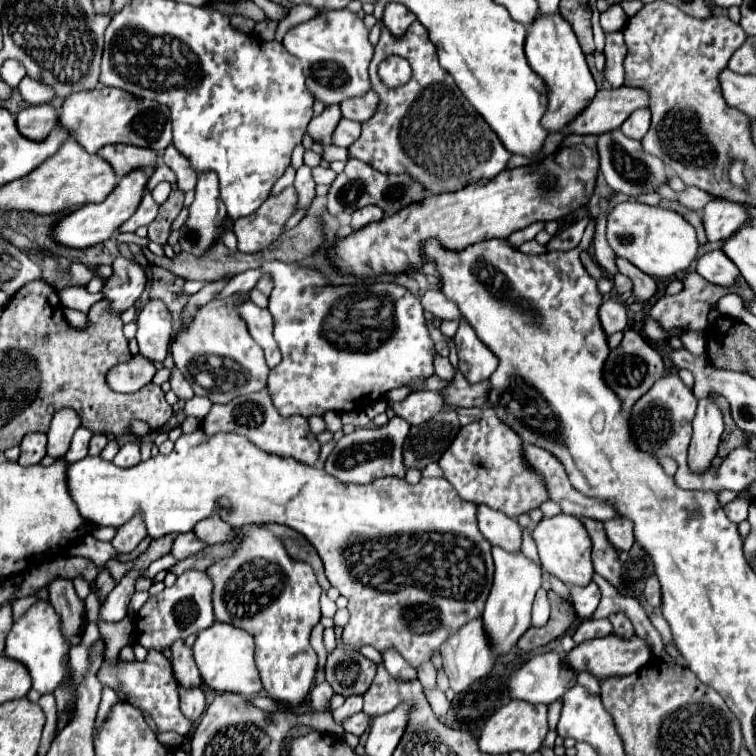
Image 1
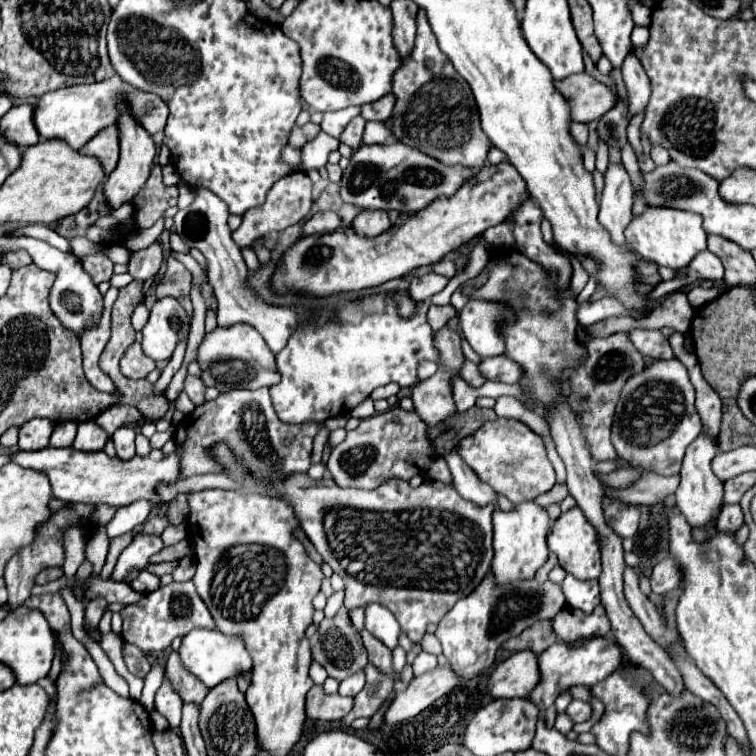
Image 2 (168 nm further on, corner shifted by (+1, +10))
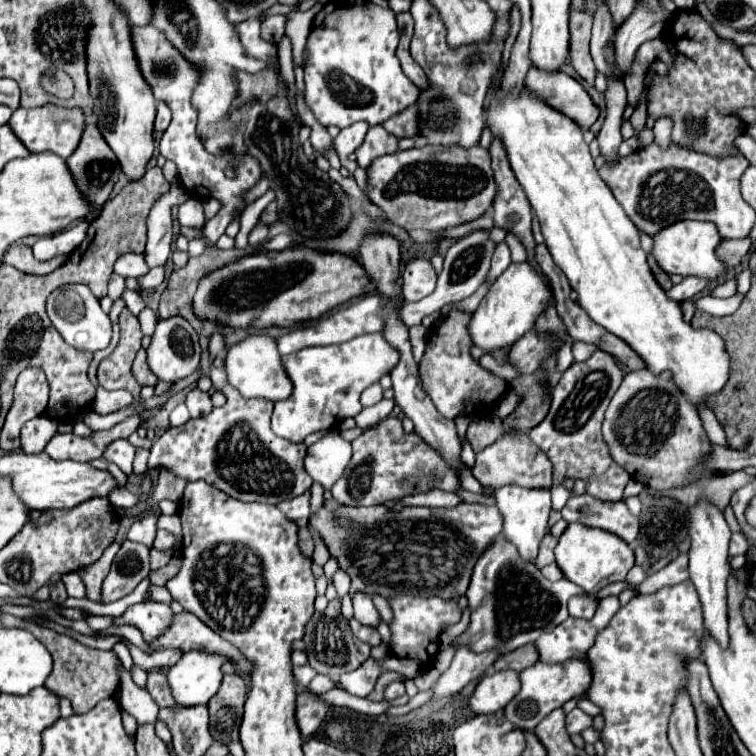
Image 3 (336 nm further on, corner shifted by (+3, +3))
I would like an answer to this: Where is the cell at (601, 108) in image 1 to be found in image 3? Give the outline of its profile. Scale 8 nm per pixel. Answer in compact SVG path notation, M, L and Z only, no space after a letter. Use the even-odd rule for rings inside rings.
M530 67L524 83L530 91L536 91L536 95L540 95L548 105L576 121L582 129L588 129L600 115L598 105L590 99L586 89L562 71L546 73Z

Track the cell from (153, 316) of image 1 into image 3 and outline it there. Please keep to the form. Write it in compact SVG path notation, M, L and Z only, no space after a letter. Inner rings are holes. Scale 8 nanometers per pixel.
M168 317L156 323L156 331L152 335L152 343L148 347L148 367L156 373L158 379L166 383L174 383L176 379L188 377L200 363L200 343L196 329L184 317Z

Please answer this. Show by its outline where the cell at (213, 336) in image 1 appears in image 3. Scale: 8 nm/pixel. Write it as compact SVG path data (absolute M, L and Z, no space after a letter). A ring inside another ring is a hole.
M248 335L242 341L230 345L224 359L224 369L228 383L236 387L244 397L264 397L270 401L278 401L292 393L292 383L288 383L288 377L280 367L276 343L268 335Z

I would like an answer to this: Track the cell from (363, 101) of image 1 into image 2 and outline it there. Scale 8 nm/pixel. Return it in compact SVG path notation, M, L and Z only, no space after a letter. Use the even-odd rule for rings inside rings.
M388 94L388 96L380 98L380 100L374 102L374 104L362 106L362 116L364 116L366 120L386 122L386 120L390 120L390 116L394 114L394 104L396 104L394 94Z

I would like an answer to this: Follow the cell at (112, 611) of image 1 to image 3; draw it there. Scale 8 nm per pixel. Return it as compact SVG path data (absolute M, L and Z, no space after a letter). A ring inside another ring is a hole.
M150 511L142 519L138 519L128 531L128 541L152 547L154 545L154 537L156 537L156 519L158 519L156 511Z

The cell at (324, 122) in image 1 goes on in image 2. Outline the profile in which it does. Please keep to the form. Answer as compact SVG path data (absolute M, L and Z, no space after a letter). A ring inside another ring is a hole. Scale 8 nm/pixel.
M352 106L352 108L344 108L338 112L326 112L324 120L322 120L322 130L334 138L340 138L340 134L344 132L346 124L350 124L350 120L354 116L360 114L360 108Z

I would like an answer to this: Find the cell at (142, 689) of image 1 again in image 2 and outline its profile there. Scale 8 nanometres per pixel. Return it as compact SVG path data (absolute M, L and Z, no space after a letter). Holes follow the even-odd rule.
M164 680L158 694L156 694L156 710L168 718L170 728L178 730L180 724L180 712L182 712L182 700L180 696L170 688L170 684Z

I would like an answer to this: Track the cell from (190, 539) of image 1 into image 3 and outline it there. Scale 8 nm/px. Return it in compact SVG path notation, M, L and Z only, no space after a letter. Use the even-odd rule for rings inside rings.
M158 531L158 535L156 535L156 543L154 543L154 549L158 549L158 551L168 551L168 549L172 549L176 545L176 537L172 535L172 533L168 533L168 531Z

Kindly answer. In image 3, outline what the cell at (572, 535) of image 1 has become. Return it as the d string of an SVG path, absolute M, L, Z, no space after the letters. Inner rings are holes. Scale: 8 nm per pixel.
M572 523L558 539L556 563L568 581L576 583L586 593L598 593L614 581L626 581L626 575L634 565L634 553L618 535L582 523Z

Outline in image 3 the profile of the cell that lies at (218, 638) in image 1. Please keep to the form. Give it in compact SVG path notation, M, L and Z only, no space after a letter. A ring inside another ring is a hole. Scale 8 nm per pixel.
M186 651L168 671L168 683L178 705L206 705L222 683L222 665L234 663L226 655Z

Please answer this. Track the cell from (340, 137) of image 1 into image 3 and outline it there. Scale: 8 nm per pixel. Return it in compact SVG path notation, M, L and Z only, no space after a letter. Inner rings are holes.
M370 127L364 143L354 151L356 153L356 161L362 169L368 167L368 163L372 163L372 159L386 155L386 153L394 153L396 151L396 143L398 139L394 135L390 135L388 131L384 131L384 127Z

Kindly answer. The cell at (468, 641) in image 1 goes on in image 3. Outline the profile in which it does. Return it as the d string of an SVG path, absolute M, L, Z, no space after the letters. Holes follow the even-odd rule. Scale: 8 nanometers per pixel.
M496 537L496 543L482 555L480 563L476 563L474 573L472 573L472 581L470 581L470 587L466 593L468 605L472 609L470 623L464 633L460 633L458 637L454 637L450 641L450 645L458 647L458 649L466 647L474 653L498 651L500 655L504 655L508 651L514 651L516 647L536 641L542 633L546 633L546 631L550 633L556 625L560 625L568 617L568 609L566 609L568 599L578 593L584 593L584 591L580 591L580 587L576 587L568 579L560 579L560 581L552 583L546 577L542 577L542 573L536 569L534 563L524 563L516 555L516 551L512 551L512 547L508 547L508 543L500 543L500 537Z

